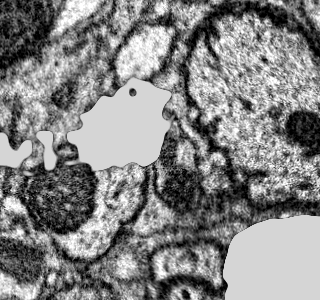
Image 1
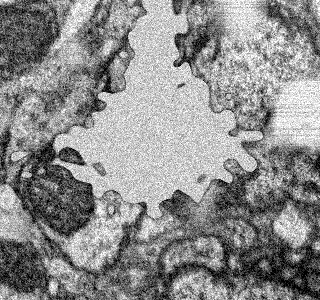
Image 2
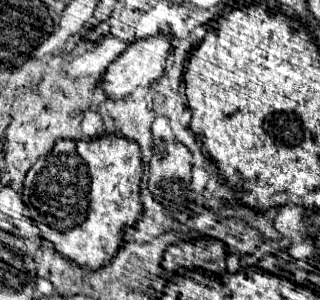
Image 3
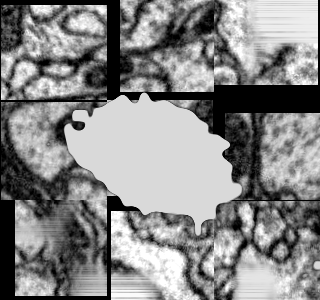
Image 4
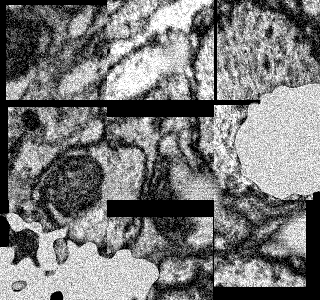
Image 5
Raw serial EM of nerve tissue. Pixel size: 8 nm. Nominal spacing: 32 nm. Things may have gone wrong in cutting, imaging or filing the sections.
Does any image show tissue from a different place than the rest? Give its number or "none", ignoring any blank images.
4

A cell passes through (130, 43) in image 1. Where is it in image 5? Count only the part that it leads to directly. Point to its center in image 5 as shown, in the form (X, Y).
(135, 76)

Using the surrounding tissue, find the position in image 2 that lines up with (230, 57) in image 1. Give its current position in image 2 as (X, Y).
(235, 56)

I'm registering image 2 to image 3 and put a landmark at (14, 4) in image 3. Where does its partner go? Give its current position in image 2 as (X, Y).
(20, 11)

